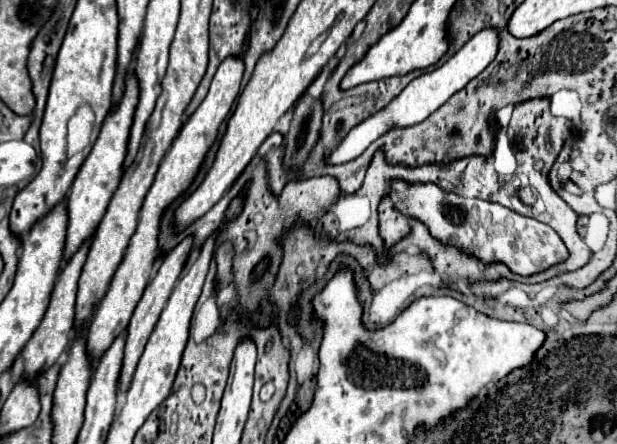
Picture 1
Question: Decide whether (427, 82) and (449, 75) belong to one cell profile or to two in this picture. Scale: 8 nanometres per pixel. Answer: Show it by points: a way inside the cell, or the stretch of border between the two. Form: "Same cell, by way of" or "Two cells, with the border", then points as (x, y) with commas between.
Same cell, by way of (438, 78)

